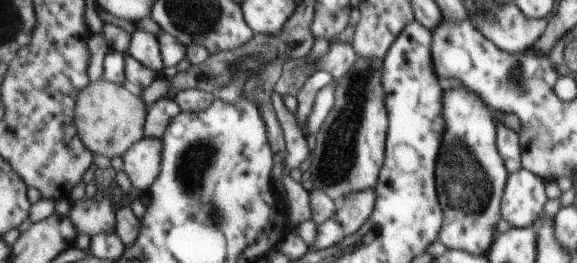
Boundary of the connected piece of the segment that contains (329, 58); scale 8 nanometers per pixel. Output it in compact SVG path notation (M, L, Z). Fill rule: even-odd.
M338 41L331 43L328 52L317 61L316 65L319 70L327 71L333 81L339 81L349 75L357 57L351 44Z

